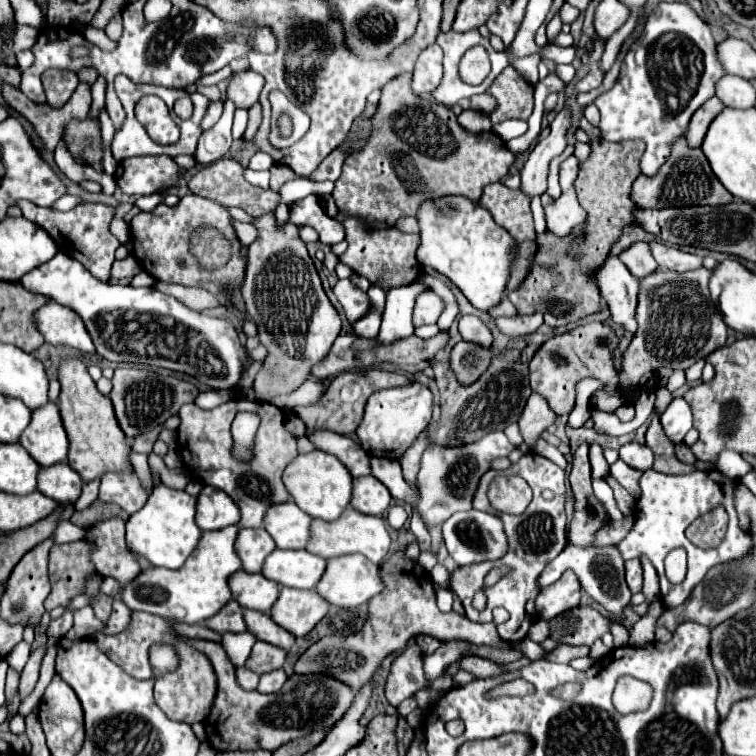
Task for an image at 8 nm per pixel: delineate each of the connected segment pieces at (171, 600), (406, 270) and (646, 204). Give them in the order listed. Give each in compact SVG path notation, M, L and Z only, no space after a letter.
M225 527L219 531L205 531L197 549L187 559L187 563L177 569L163 569L151 567L149 571L139 573L127 587L123 589L123 601L133 611L147 611L151 615L159 615L173 621L183 621L189 625L203 623L211 615L223 609L223 605L231 599L229 577L241 569L241 559L237 559L235 541L237 541L237 527Z
M341 213L337 215L337 219L345 225L345 241L349 243L347 251L339 257L341 263L345 263L347 267L351 267L357 275L365 277L371 281L371 285L381 287L385 293L389 293L389 289L401 287L401 285L411 285L415 283L423 271L421 271L421 263L417 261L417 247L419 247L419 235L407 235L403 231L399 231L397 227L391 229L381 229L381 231L367 231L367 227L363 225L363 221L355 219L355 217L343 217Z
M685 135L675 139L671 145L671 155L667 163L657 171L653 177L639 175L633 183L631 189L631 199L641 207L641 209L663 209L663 207L689 207L689 205L725 205L735 201L725 187L715 179L715 173L711 171L707 157L703 155L701 147L691 149L687 147Z

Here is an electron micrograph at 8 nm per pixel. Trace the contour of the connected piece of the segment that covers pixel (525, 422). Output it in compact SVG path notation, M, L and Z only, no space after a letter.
M533 393L519 417L521 435L531 451L533 451L535 443L539 441L539 437L555 423L555 419L557 419L557 415L547 405L547 401L539 393Z

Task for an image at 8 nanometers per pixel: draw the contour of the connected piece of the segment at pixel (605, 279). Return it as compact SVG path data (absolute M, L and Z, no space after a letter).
M613 255L607 257L603 267L599 269L597 285L601 297L607 301L611 309L611 317L617 325L625 327L627 331L637 331L637 299L639 299L639 279L627 271L627 267Z

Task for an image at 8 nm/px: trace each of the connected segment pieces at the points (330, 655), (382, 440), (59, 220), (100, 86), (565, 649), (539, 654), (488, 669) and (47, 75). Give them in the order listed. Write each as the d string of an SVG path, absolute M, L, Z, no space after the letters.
M405 549L397 551L381 567L385 591L375 595L369 601L369 619L365 621L365 627L361 629L361 633L349 635L349 637L335 637L335 635L323 637L297 659L295 673L301 673L301 675L325 673L347 683L349 687L357 691L363 683L367 683L373 677L373 673L377 671L377 667L389 653L403 649L407 641L415 635L431 635L439 641L465 639L473 645L491 645L501 649L511 647L507 641L499 639L493 623L475 623L459 613L441 613L439 607L435 605L431 575L419 563L403 559L403 551Z
M409 383L403 387L375 391L367 405L363 421L357 429L361 447L373 457L399 459L415 441L415 437L427 427L433 411L433 393L421 383Z
M17 201L17 207L23 211L23 215L29 221L43 227L55 239L59 251L63 251L63 253L71 255L73 259L77 259L79 263L83 263L99 281L109 281L113 255L115 255L115 249L119 247L117 237L109 231L109 219L113 217L113 215L109 215L109 209L113 209L113 207L103 205L103 203L81 203L67 213L45 209L31 201Z
M99 77L95 81L95 85L91 87L91 93L93 93L93 103L91 103L91 111L89 111L89 119L91 121L99 121L99 113L105 105L105 81L103 77Z
M561 645L559 649L555 649L555 651L549 653L549 659L557 661L557 663L569 663L573 657L585 657L585 655L589 655L589 647Z
M525 637L523 641L519 641L517 647L519 647L531 661L539 661L539 659L545 659L545 657L547 657L545 651L543 651L543 647L541 647L539 643L533 643L529 637Z
M477 655L465 657L465 659L461 659L459 663L461 663L461 667L463 667L465 671L471 671L471 673L473 673L473 675L477 675L479 679L493 677L493 675L501 673L501 669L499 669L499 665L497 665L497 663L487 661L487 659L481 659L481 657L477 657Z
M49 69L41 77L43 89L47 93L47 103L51 105L61 105L67 103L69 97L73 95L75 87L79 85L79 79L75 73L69 71L59 71L59 69Z

